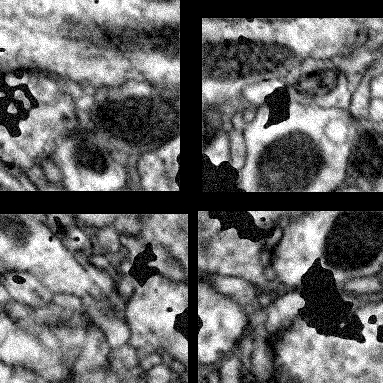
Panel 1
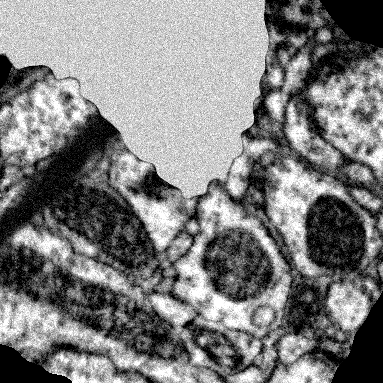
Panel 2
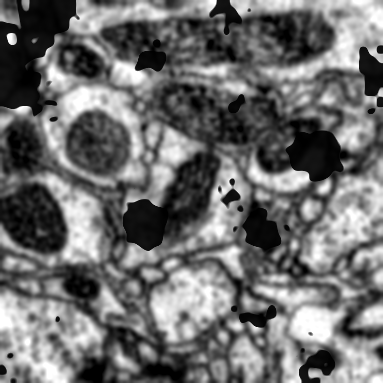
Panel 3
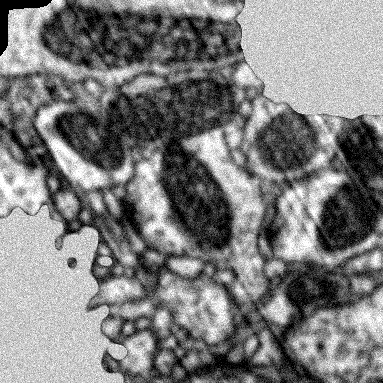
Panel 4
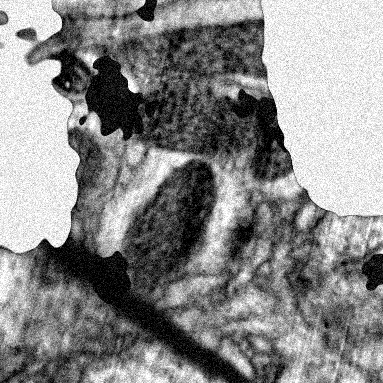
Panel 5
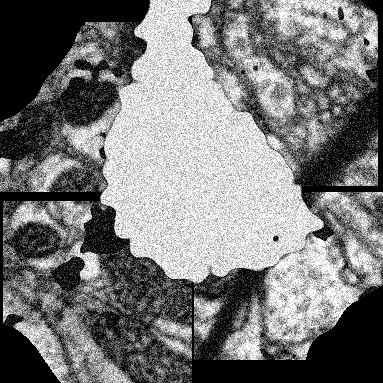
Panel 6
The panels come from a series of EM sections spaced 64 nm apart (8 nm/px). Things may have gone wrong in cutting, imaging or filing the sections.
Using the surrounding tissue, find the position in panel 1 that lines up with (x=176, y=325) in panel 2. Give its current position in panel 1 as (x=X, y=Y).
(x=278, y=80)

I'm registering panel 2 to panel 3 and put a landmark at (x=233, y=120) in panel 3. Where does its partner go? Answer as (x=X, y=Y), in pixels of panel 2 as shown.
(x=95, y=217)

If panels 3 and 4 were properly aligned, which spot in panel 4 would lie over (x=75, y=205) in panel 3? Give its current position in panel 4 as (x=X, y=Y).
(x=307, y=205)

